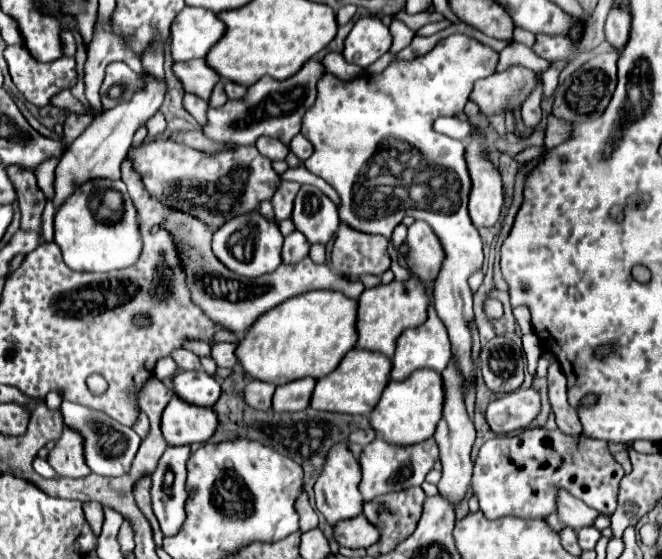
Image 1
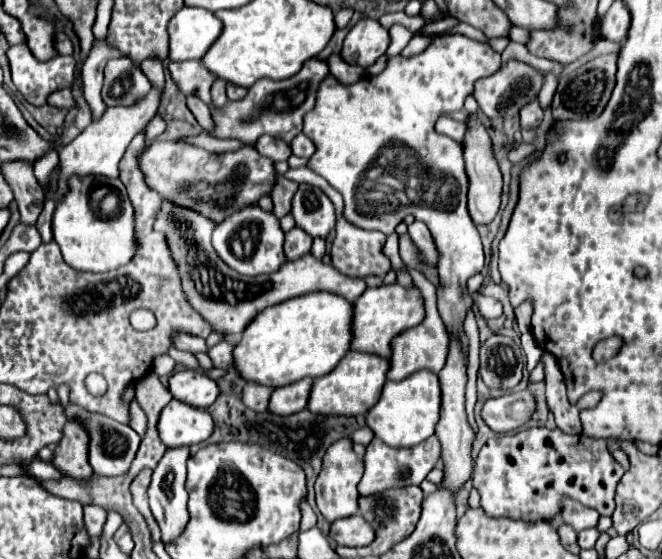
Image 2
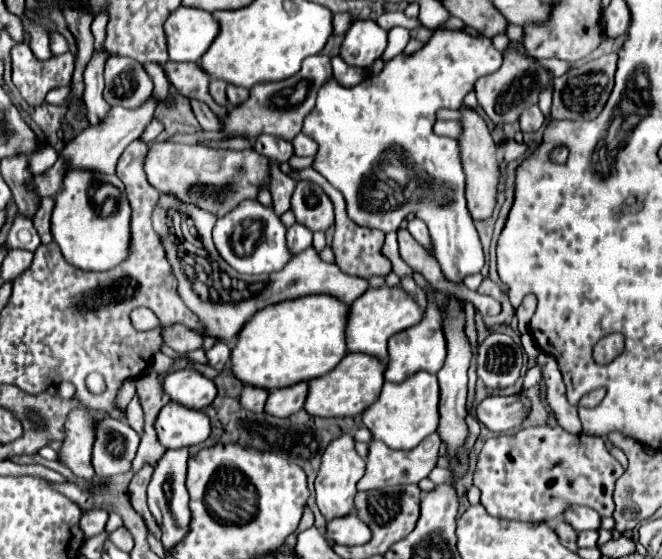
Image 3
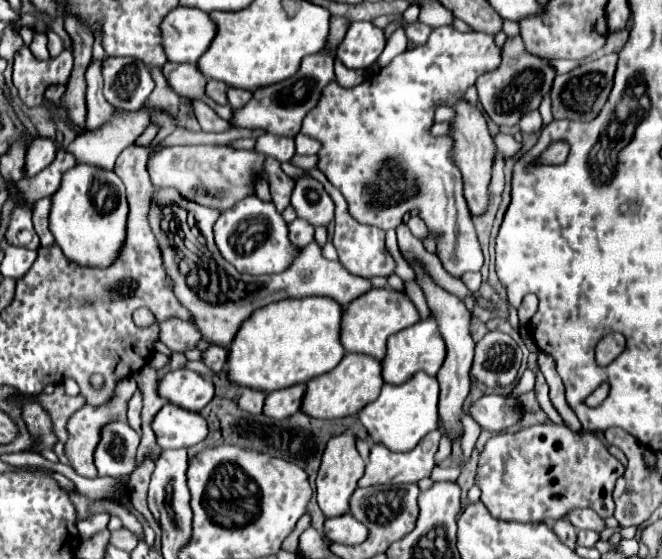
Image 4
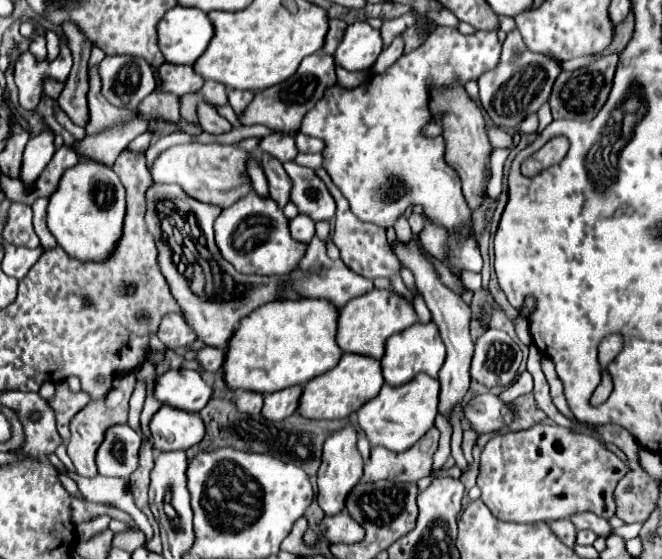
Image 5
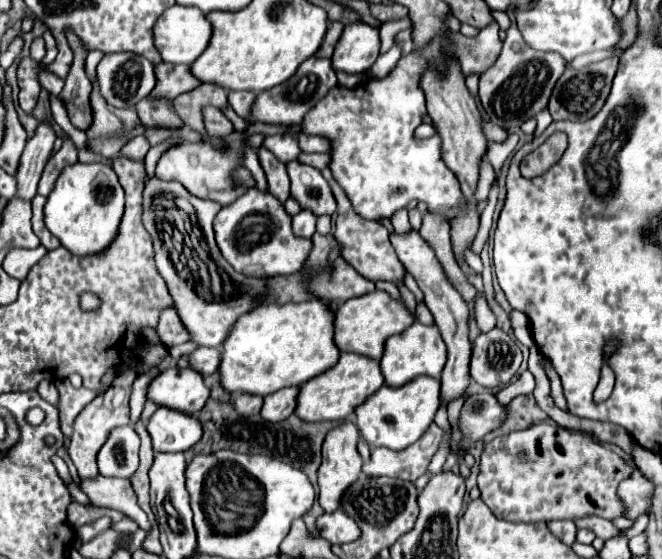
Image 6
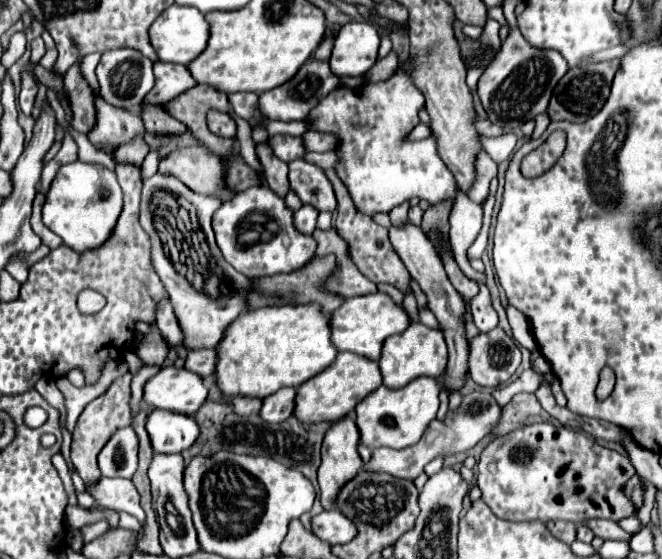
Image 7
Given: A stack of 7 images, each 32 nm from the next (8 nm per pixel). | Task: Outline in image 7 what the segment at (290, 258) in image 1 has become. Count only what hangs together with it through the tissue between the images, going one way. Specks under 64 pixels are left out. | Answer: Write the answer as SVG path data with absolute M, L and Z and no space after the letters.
M302 206L294 214L294 228L302 234L312 234L314 228L316 228L316 218L318 218L318 212L312 212L312 208Z

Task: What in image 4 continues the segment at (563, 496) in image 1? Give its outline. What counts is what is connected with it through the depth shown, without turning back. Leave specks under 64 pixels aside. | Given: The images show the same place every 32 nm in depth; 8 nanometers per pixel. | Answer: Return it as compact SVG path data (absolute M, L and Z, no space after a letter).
M576 508L576 510L568 512L566 518L572 522L572 526L576 530L594 530L594 532L604 530L604 520L590 508Z

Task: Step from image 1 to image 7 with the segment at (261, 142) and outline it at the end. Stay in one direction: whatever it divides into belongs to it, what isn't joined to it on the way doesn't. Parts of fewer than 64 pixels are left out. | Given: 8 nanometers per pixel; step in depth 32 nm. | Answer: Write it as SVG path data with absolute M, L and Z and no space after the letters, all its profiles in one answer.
M282 134L270 136L268 146L282 162L292 162L292 160L304 156L304 146L300 144L300 138L296 138L296 136L288 136L288 134L286 136L282 136Z

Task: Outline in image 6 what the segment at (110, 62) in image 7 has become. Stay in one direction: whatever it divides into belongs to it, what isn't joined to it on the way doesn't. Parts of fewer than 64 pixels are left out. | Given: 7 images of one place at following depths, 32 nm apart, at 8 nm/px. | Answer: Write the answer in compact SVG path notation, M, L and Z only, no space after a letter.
M132 52L104 54L98 64L100 92L116 108L134 108L156 84L154 66Z

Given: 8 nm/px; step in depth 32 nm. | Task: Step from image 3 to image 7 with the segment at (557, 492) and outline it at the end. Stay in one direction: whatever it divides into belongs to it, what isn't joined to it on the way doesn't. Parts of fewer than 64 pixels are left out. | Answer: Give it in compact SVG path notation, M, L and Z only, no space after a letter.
M550 422L528 424L520 430L514 430L502 438L494 438L482 452L478 462L478 488L482 490L482 500L488 508L502 520L510 522L530 522L530 520L570 520L580 524L590 518L622 520L634 514L632 504L622 494L622 486L630 480L636 470L630 464L628 456L618 454L616 450L596 444L588 434L554 426Z

